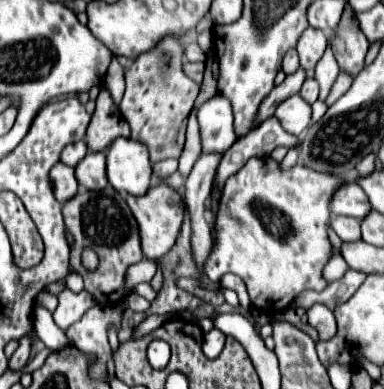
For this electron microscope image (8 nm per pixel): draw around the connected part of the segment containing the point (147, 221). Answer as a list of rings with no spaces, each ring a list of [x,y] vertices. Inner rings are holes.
[[[160,183],[156,187],[150,187],[146,195],[134,197],[126,195],[126,203],[138,223],[140,229],[140,247],[142,255],[146,259],[160,259],[170,251],[170,247],[176,243],[176,237],[180,233],[180,225],[184,219],[184,207],[182,207],[182,197],[168,185]]]

